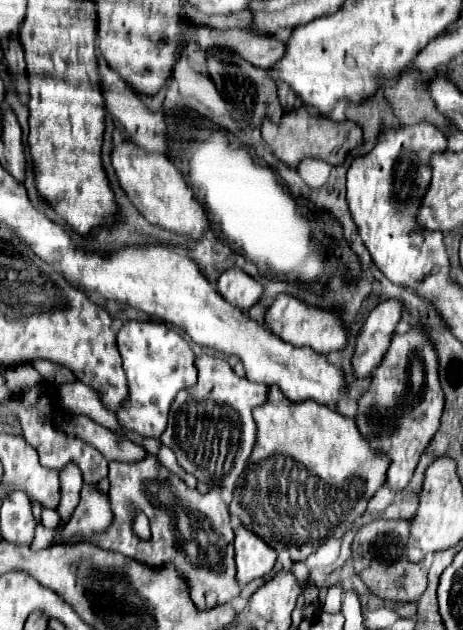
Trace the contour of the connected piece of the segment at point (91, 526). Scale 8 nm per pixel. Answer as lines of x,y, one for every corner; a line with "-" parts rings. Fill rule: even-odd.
83,484
81,500
71,518
59,528
45,528
39,524
31,548
47,548
55,538
67,542
73,536
93,536
93,532
105,532
105,528
109,528
109,518
113,518
109,496
101,492
97,484

